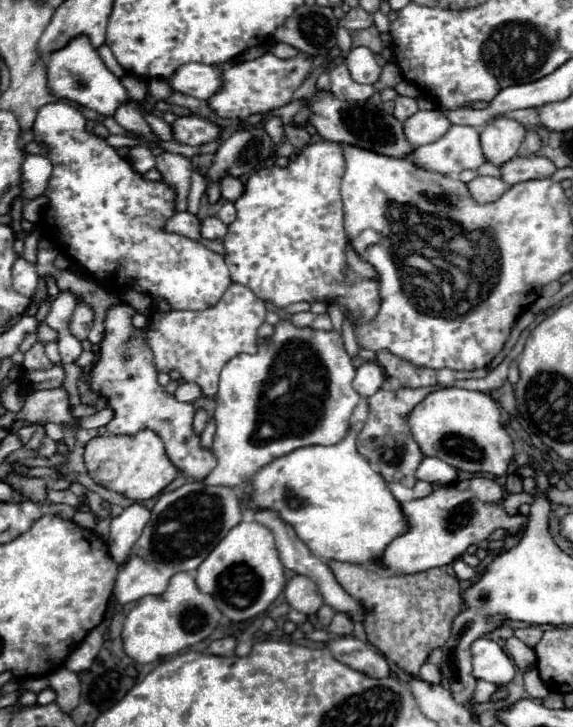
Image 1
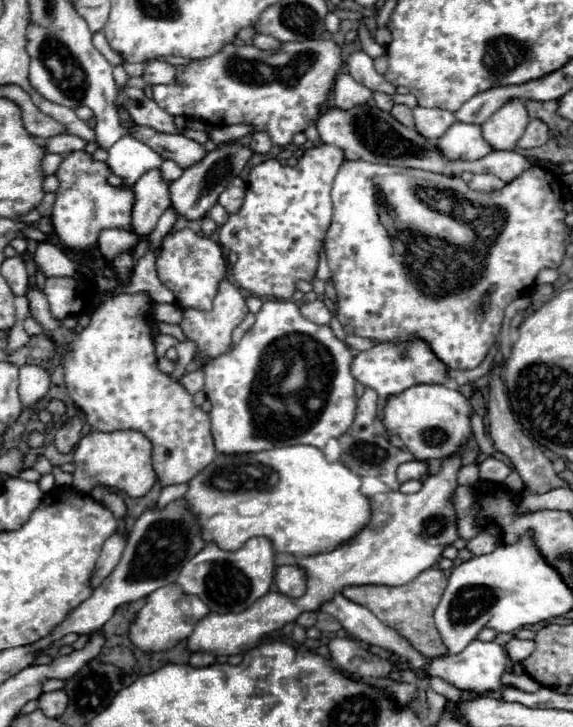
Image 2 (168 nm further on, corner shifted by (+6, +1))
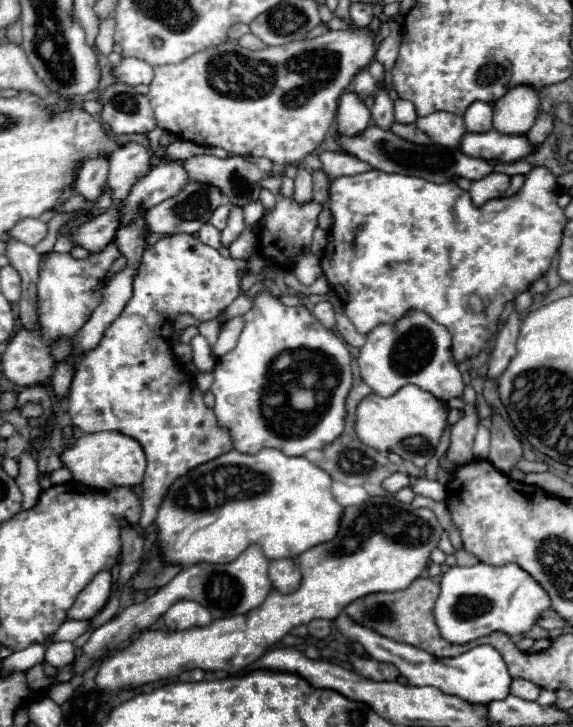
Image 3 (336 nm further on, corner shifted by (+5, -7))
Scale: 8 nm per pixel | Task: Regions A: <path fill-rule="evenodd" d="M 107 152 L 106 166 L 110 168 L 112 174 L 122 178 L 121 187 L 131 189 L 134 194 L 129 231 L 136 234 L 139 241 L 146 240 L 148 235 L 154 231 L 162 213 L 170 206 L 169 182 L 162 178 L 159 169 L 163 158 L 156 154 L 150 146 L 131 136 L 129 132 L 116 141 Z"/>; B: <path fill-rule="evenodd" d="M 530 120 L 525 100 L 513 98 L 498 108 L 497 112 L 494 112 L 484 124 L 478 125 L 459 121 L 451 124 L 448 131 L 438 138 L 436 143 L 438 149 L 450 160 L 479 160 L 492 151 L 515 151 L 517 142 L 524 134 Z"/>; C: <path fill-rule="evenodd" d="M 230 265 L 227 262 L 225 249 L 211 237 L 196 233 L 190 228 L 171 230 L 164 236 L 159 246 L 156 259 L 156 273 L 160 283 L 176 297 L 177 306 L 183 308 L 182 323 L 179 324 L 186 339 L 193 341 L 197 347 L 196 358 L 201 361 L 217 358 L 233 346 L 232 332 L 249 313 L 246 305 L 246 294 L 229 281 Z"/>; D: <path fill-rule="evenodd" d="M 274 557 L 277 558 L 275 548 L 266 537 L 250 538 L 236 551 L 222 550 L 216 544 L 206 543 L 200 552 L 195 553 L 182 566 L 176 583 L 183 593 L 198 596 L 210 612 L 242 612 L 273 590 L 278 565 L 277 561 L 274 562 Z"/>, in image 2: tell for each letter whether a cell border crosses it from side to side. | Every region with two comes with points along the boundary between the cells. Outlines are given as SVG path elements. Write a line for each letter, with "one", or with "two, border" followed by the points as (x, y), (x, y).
A: two, border (158, 169), (146, 171), (133, 184), (131, 189)
B: two, border (481, 125), (481, 134), (493, 150)
C: two, border (227, 278), (218, 285), (212, 300), (212, 306), (209, 309), (183, 309)
D: one

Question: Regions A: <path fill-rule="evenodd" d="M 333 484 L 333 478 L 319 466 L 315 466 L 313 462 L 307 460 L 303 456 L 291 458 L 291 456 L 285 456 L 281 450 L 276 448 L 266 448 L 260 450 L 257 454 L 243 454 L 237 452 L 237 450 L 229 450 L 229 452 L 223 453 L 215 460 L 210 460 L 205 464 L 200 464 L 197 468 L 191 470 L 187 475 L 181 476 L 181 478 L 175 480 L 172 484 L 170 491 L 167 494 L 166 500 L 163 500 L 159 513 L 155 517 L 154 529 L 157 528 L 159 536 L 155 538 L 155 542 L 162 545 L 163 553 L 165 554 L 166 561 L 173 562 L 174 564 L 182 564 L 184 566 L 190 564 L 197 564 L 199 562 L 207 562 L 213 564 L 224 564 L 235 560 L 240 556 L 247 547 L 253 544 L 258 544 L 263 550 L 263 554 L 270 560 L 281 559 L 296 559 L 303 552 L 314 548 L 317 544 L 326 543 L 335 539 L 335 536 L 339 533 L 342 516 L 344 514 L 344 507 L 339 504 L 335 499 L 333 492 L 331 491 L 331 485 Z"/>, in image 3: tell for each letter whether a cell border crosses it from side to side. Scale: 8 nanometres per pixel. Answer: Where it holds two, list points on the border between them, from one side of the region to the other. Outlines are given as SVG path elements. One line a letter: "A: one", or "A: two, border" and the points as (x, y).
A: one

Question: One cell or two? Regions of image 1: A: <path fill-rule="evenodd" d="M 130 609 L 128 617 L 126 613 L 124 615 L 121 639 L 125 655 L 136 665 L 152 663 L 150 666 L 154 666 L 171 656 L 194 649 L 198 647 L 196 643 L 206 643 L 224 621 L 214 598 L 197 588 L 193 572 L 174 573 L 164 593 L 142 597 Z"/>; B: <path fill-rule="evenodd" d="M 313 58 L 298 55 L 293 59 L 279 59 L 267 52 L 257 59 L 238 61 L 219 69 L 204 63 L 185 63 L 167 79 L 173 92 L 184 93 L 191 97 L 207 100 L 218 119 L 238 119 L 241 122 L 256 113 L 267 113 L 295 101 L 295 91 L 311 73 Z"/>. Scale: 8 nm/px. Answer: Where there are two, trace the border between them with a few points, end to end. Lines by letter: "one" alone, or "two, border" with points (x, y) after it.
A: one
B: two, border (224, 69), (222, 71), (221, 87), (206, 99)

